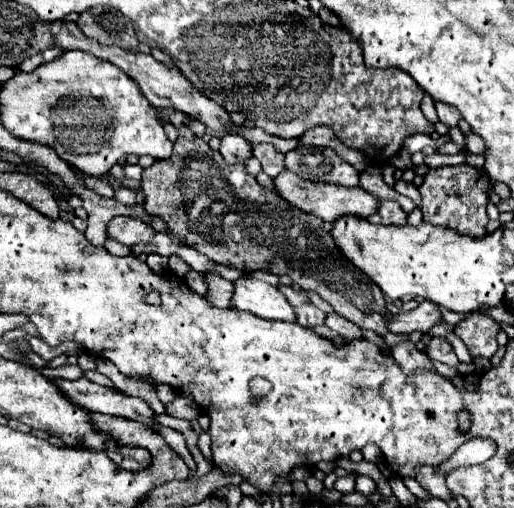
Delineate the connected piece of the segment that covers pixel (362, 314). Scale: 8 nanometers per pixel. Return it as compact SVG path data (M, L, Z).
M170 112L162 116L162 120L170 120L178 130L184 130L172 154L172 158L180 160L176 160L176 164L172 158L156 160L150 168L144 168L142 190L146 196L146 212L162 218L168 226L168 234L178 236L186 246L224 266L268 270L270 262L276 260L276 276L288 274L294 284L320 294L340 316L356 326L378 334L386 332L386 320L392 318L386 312L386 296L376 282L340 256L340 248L336 248L332 240L332 222L300 212L300 208L288 204L274 190L262 188L256 178L246 172L244 164L224 162L222 168L220 164L212 168L212 158L208 156L214 156L214 150L182 126L184 120L190 120L182 116L182 112Z

